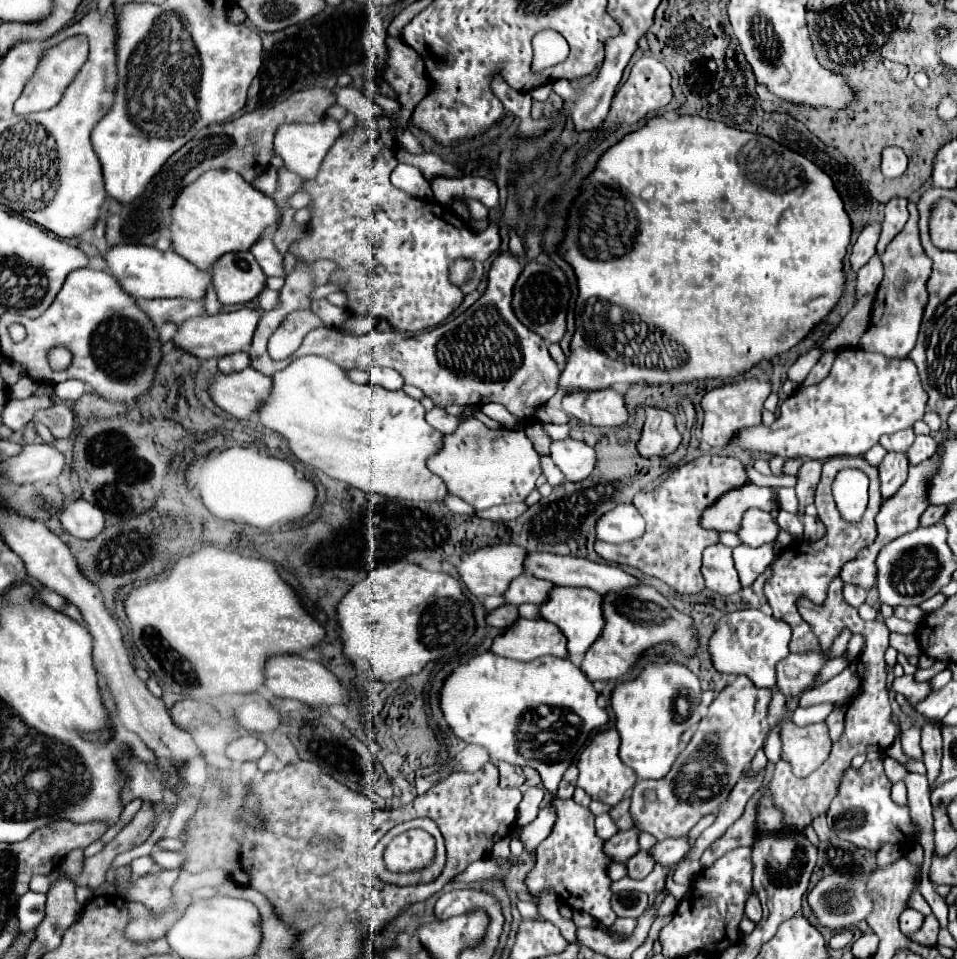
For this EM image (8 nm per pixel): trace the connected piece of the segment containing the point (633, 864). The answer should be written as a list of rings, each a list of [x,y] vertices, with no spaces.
[[[637,851],[629,861],[627,861],[627,869],[629,869],[629,877],[633,879],[643,879],[651,873],[651,869],[655,867],[655,859],[651,855],[651,851]]]

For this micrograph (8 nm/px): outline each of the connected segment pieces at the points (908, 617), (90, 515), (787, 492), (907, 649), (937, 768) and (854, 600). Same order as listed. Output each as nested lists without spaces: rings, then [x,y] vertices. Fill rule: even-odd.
[[[899,605],[899,607],[895,607],[895,617],[919,625],[925,619],[925,613],[919,607],[903,607],[903,605]]]
[[[77,499],[73,503],[63,505],[59,521],[73,537],[79,539],[93,539],[93,535],[97,535],[105,523],[103,513],[85,499]]]
[[[781,487],[777,493],[777,503],[779,509],[797,513],[797,497],[795,497],[795,489],[793,487]]]
[[[891,633],[891,647],[897,649],[897,653],[903,653],[905,657],[919,657],[923,651],[917,643],[917,639],[913,635],[899,635],[899,633]]]
[[[925,723],[921,727],[923,763],[927,767],[929,785],[933,785],[941,773],[941,727],[939,723]]]
[[[845,585],[843,587],[843,595],[845,595],[845,601],[849,605],[853,605],[853,607],[861,607],[865,603],[865,599],[867,599],[867,591],[861,589],[861,587],[849,587],[849,585]]]

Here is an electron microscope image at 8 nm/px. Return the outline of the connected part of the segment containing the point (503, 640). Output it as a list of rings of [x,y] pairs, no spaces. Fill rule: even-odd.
[[[519,619],[505,629],[503,635],[495,637],[491,651],[499,657],[515,661],[533,661],[541,655],[567,657],[565,635],[557,625],[545,619]]]

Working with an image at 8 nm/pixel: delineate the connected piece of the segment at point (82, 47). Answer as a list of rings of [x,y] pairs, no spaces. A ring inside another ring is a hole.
[[[80,35],[80,37],[71,37],[60,44],[52,47],[49,51],[45,51],[41,55],[41,61],[37,65],[37,71],[35,75],[27,81],[25,89],[19,99],[14,105],[14,112],[17,115],[25,116],[29,113],[37,111],[45,111],[53,105],[59,103],[63,91],[65,91],[65,85],[69,85],[73,81],[73,77],[77,75],[77,71],[81,69],[81,65],[85,63],[89,53],[88,41],[85,36]],[[74,42],[80,42],[80,44],[74,44]],[[59,50],[60,52],[56,52]],[[62,50],[68,50],[68,52],[62,52]]]

